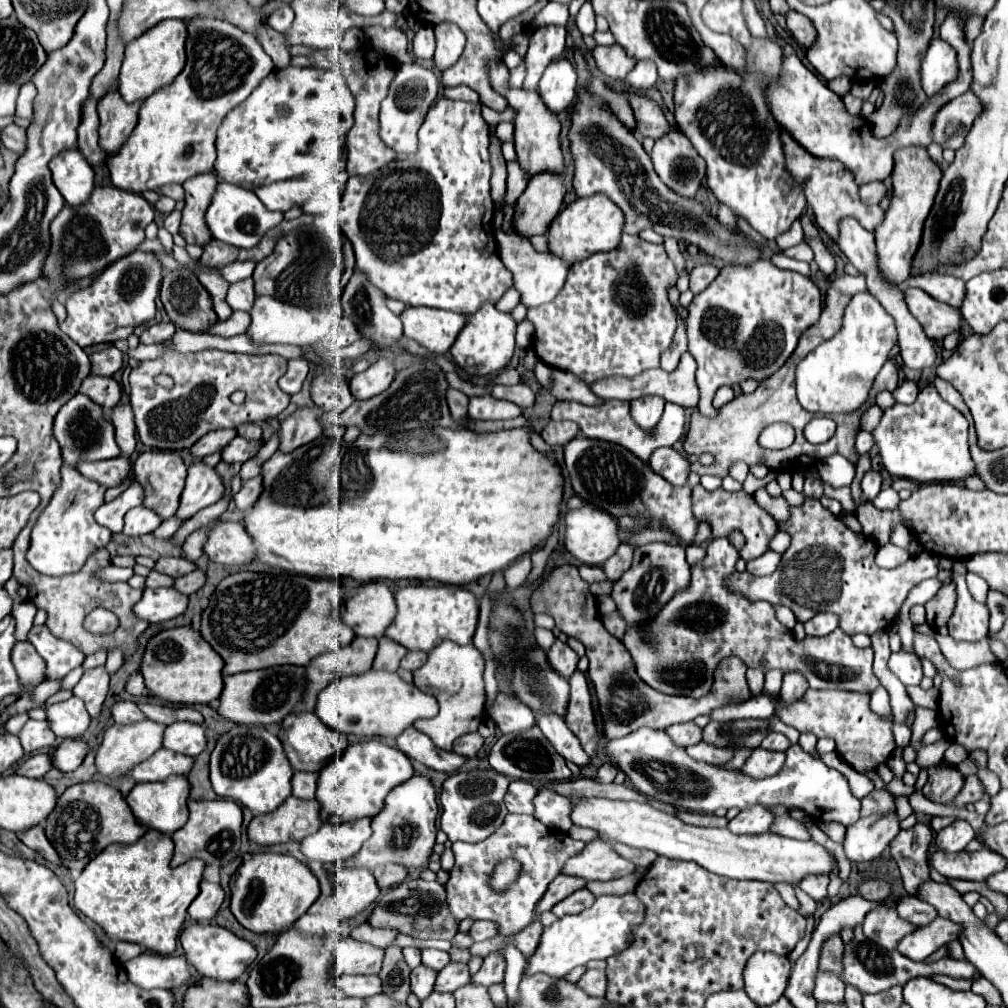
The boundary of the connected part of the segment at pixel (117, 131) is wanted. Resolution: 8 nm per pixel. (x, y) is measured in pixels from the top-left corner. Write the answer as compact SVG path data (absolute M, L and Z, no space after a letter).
M108 92L102 100L98 100L100 146L106 150L106 154L116 152L132 134L142 102L144 100L136 100L128 104L118 92Z

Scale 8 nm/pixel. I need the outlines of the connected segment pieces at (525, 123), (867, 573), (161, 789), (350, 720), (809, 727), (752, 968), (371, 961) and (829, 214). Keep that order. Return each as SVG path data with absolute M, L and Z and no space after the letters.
M492 64L490 66L490 78L492 78L492 86L498 94L502 94L510 108L514 108L516 116L514 116L514 144L516 144L516 154L518 160L522 164L522 168L528 170L530 176L542 172L542 170L554 170L554 172L562 172L564 170L564 162L562 162L562 150L560 150L560 122L556 120L556 116L552 112L546 110L544 102L540 100L536 90L516 90L510 86L508 78L510 78L510 70L504 64Z
M806 498L798 508L792 506L792 516L786 524L780 524L780 530L792 536L792 544L784 552L780 566L768 576L736 572L728 578L728 586L752 600L766 600L770 604L784 604L784 592L786 602L790 602L790 594L798 594L800 606L810 614L804 616L804 620L820 610L834 612L838 614L839 627L850 636L858 632L872 634L890 626L910 588L938 574L938 558L926 550L910 556L908 562L898 568L878 568L874 564L876 542L852 532L836 514L826 510L818 498Z
M168 778L168 782L136 784L126 800L140 824L144 824L146 828L160 830L164 834L174 834L176 830L180 830L180 826L188 822L188 796L190 796L188 778Z
M368 670L358 676L344 676L330 682L318 694L318 718L340 734L358 736L390 736L396 738L404 728L418 718L432 718L438 714L438 702L432 694L418 690L412 682L402 680L396 672Z
M806 690L800 702L776 712L784 724L794 726L798 732L812 732L818 738L834 738L836 752L858 772L876 770L896 748L892 722L870 710L870 694L856 694L848 690Z
M756 952L744 968L746 994L758 1006L774 1004L786 990L790 978L790 960L772 952Z
M344 938L334 954L342 974L378 974L384 958L382 948L352 938Z
M784 128L780 130L780 140L782 140L784 156L786 156L786 170L796 180L796 184L800 184L800 188L806 196L806 204L814 212L818 228L822 228L830 238L836 238L838 220L844 218L844 216L858 218L858 222L870 232L882 222L884 210L880 206L866 206L866 204L860 202L858 184L852 178L852 172L848 172L842 162L828 160L828 158L816 158L814 154L808 154L808 150L804 150Z

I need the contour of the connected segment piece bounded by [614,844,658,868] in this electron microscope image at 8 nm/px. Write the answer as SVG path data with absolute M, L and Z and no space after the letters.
M616 844L614 848L616 848L624 858L628 858L628 860L632 860L636 866L644 866L644 868L652 866L652 862L658 858L656 852L636 850L636 848L630 848L630 846L626 846L626 844Z

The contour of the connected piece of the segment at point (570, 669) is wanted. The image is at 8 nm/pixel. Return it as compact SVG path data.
M556 640L552 644L552 648L546 652L548 656L548 664L552 666L552 670L556 670L556 674L560 674L562 678L570 678L576 670L576 664L578 664L578 654L564 642Z

